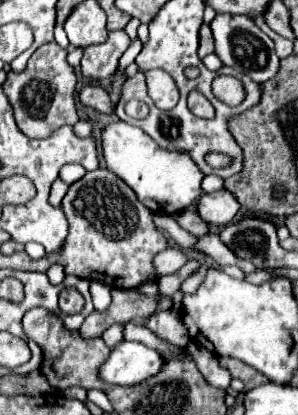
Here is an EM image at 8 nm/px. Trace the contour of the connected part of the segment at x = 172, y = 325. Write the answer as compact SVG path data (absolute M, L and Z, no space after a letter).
M162 310L162 312L156 312L152 314L150 318L146 318L142 322L150 332L154 332L158 338L162 340L168 340L180 348L186 346L188 342L188 332L182 324L182 318L176 310Z

